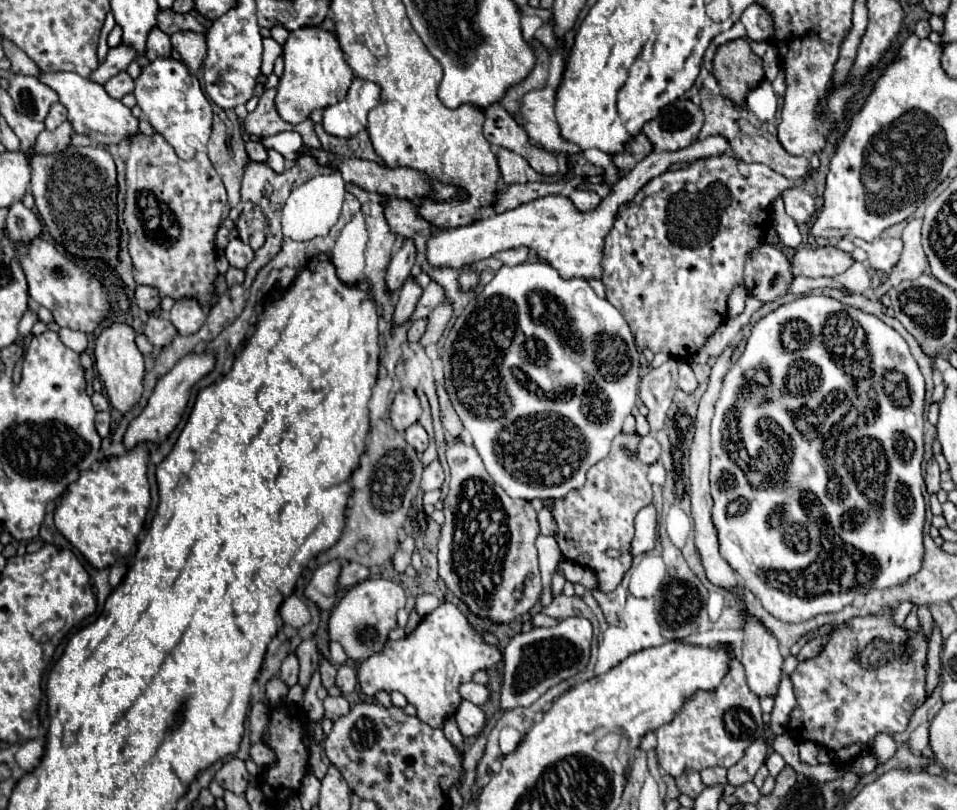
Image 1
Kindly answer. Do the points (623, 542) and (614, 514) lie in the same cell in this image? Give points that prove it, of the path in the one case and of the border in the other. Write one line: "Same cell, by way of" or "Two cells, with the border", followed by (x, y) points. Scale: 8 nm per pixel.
Same cell, by way of (623, 539)

